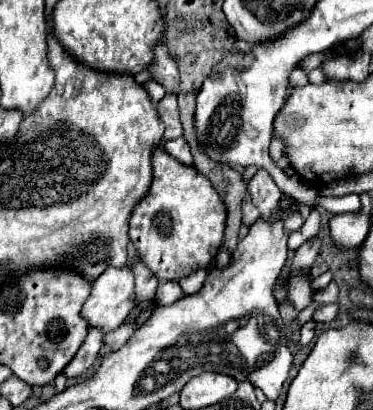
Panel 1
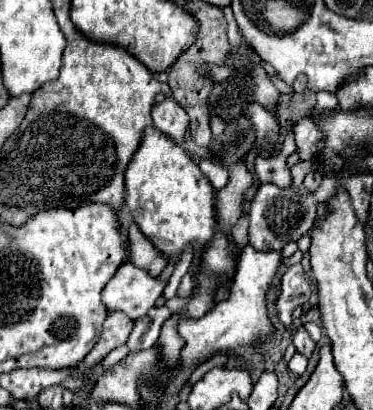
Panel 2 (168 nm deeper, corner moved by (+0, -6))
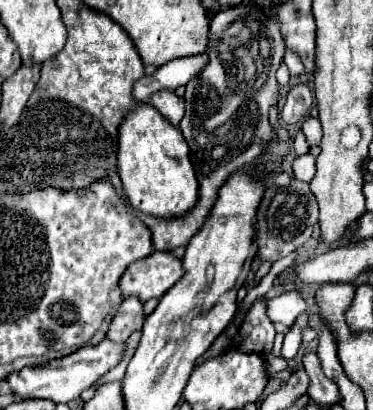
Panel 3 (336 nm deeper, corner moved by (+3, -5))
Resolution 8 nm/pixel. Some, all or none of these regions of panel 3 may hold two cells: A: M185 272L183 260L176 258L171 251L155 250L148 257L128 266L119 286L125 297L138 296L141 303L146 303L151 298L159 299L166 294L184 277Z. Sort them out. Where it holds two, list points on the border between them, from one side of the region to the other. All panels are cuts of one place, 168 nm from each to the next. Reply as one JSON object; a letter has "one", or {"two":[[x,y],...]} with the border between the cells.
{"A":"one"}

